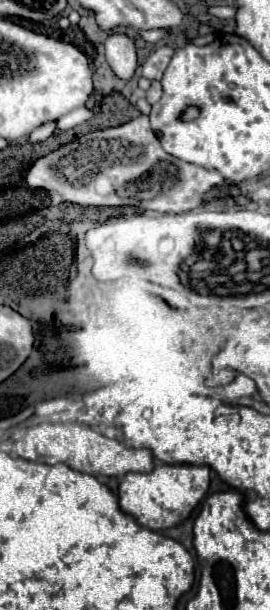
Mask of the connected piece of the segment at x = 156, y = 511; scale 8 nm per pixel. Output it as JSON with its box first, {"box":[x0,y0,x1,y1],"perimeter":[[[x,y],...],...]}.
{"box":[118,464,210,530],"perimeter":[[[156,464],[148,474],[128,472],[118,484],[118,504],[124,514],[132,516],[140,526],[164,530],[180,524],[190,516],[210,486],[210,468],[192,464]]]}

